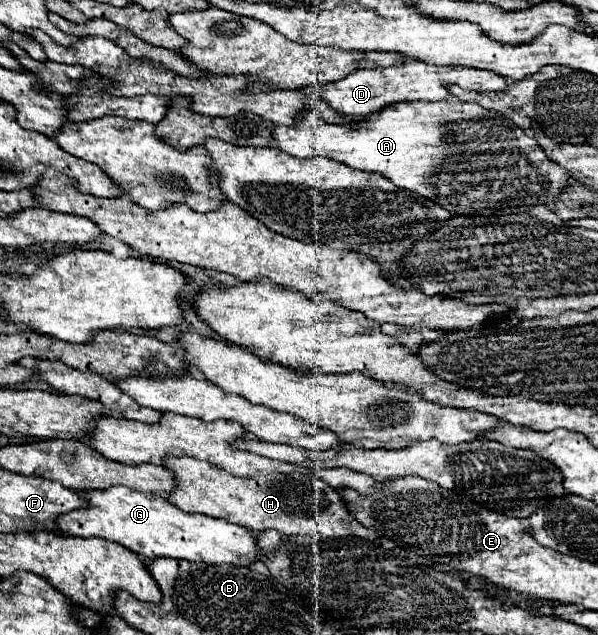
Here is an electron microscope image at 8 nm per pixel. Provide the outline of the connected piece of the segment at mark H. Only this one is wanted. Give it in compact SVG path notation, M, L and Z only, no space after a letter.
M171 457L165 459L163 465L179 479L167 499L187 513L225 519L255 533L275 529L285 535L321 535L329 539L363 537L375 541L375 531L363 527L351 511L347 511L341 495L313 475L271 473L263 477L235 477L213 463L193 457Z

